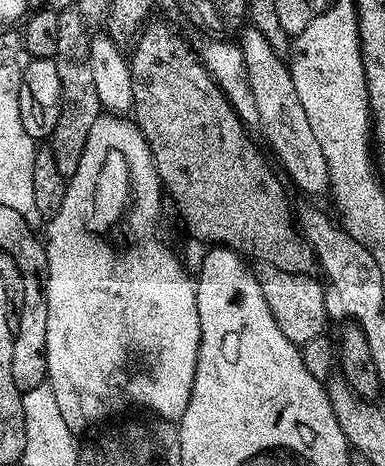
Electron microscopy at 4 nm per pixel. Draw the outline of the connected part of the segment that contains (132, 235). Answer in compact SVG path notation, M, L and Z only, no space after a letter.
M101 114L97 122L93 122L93 130L89 130L89 138L85 138L85 150L81 154L81 162L77 162L77 174L66 181L67 193L61 210L46 225L45 247L47 250L47 301L49 302L49 330L47 331L47 380L53 394L57 398L57 406L65 417L65 424L76 434L82 434L90 424L111 416L122 410L126 404L140 404L148 408L148 413L156 417L177 422L185 414L185 406L189 406L189 398L195 381L197 358L199 357L199 315L195 301L196 281L191 280L188 269L159 241L155 233L155 219L159 216L159 196L161 185L159 175L153 162L153 154L149 150L143 131L134 119L124 118L119 114Z

